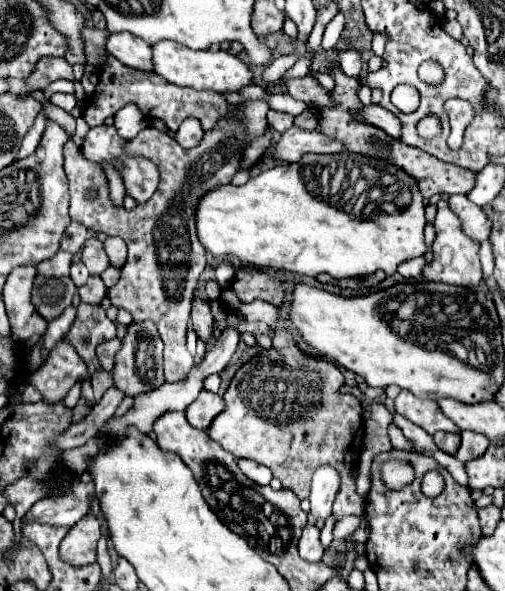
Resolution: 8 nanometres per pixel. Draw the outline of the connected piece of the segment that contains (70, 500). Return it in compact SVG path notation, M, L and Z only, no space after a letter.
M74 484L72 492L66 492L62 496L56 496L54 500L38 500L38 504L34 504L34 508L30 508L30 512L26 512L26 518L22 518L22 522L26 524L50 524L50 526L66 526L70 528L72 524L76 524L82 516L90 514L90 502L88 498L94 496L94 484Z

